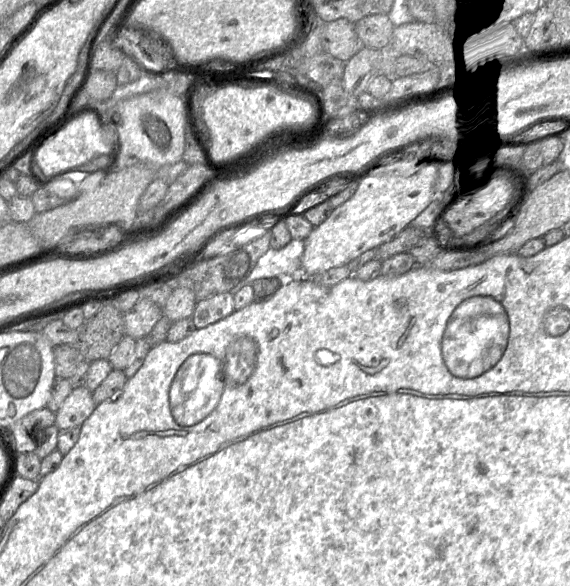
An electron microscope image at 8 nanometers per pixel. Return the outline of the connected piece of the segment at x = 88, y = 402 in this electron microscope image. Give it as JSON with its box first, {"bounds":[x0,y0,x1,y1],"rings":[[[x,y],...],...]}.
{"bounds":[55,386,95,430],"rings":[[[85,386],[73,389],[55,413],[55,425],[59,430],[81,427],[95,408],[91,391]]]}

